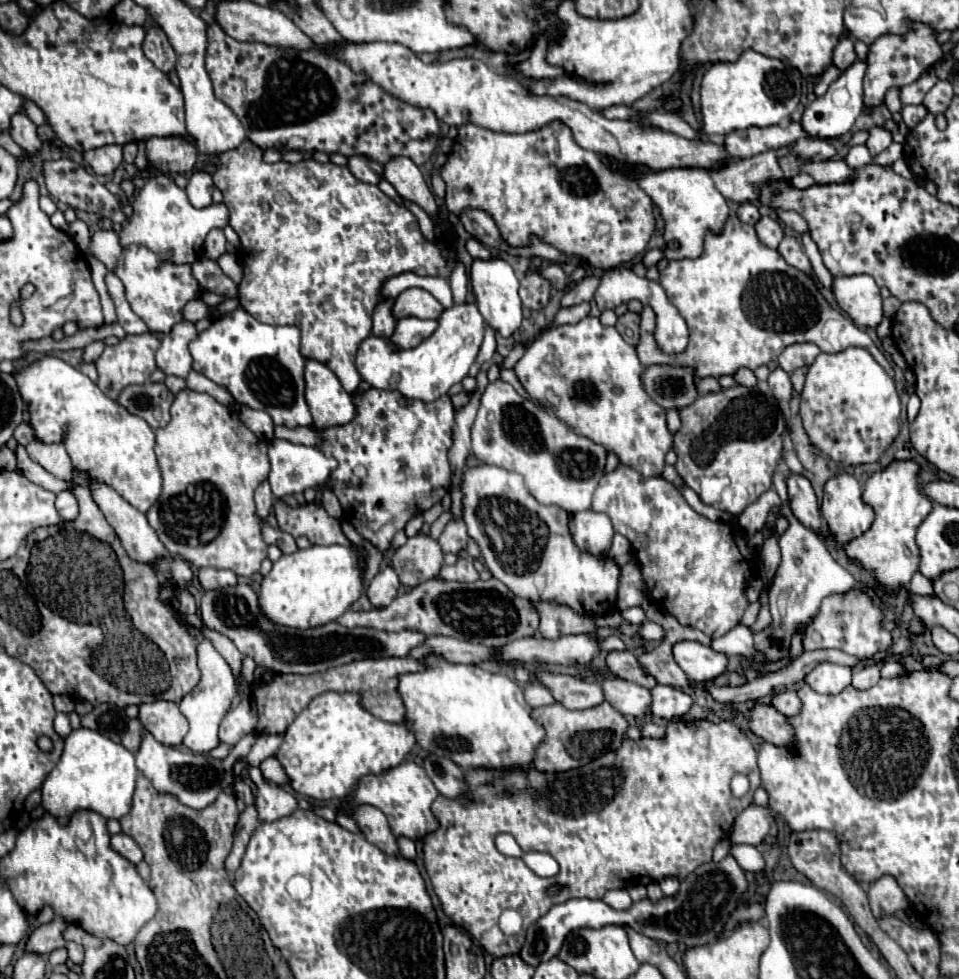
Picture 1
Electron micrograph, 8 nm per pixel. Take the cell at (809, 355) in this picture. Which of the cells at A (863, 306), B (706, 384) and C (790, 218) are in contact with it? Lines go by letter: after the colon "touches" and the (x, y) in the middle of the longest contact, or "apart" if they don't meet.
A: apart
B: apart
C: apart

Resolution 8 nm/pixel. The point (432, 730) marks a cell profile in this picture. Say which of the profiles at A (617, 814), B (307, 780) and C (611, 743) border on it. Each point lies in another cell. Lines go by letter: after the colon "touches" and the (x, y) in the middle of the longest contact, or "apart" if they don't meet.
A: touches (499, 768)
B: touches (412, 733)
C: touches (543, 737)

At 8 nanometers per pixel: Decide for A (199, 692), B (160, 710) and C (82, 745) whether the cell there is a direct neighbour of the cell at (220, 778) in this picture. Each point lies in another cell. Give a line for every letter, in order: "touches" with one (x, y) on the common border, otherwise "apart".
A: touches (198, 752)
B: touches (156, 738)
C: touches (135, 764)

